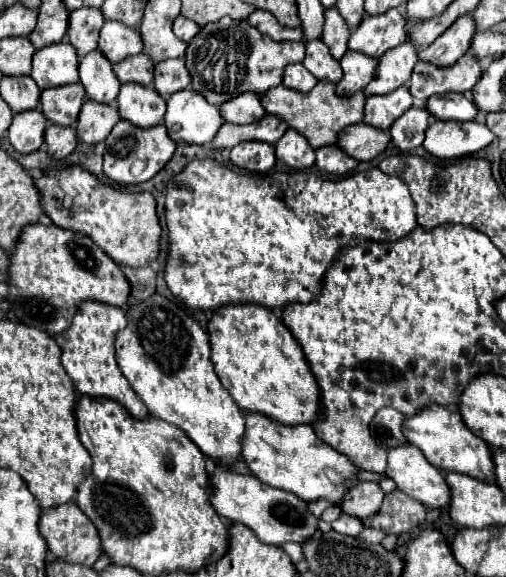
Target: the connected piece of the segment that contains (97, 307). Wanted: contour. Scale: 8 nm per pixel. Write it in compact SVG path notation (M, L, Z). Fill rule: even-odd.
M95 299L83 301L79 305L77 315L73 317L73 323L67 331L63 331L63 353L61 353L61 363L73 381L75 389L81 395L91 395L91 397L109 397L119 401L133 417L145 417L147 409L143 401L137 397L137 393L131 389L129 381L123 377L123 373L117 367L115 361L115 333L119 329L125 329L125 313L123 309L115 305L107 305Z

